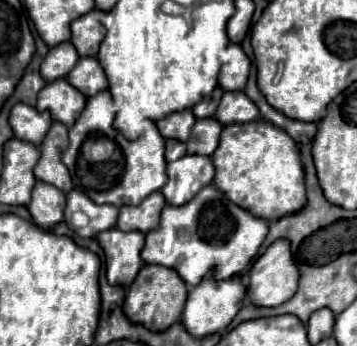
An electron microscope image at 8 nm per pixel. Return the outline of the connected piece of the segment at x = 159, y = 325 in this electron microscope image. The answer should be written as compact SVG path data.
M145 264L137 274L137 280L129 286L123 310L125 316L135 324L139 322L149 330L167 330L181 318L185 300L187 300L187 286L181 280L181 276L173 272L173 268L165 268L159 264Z

